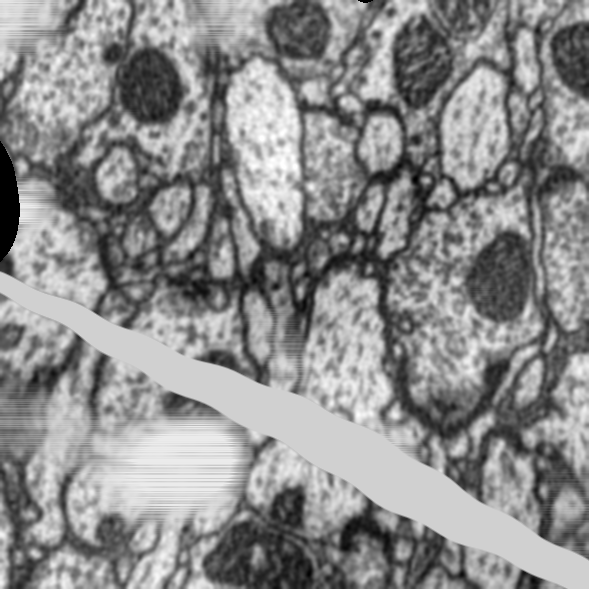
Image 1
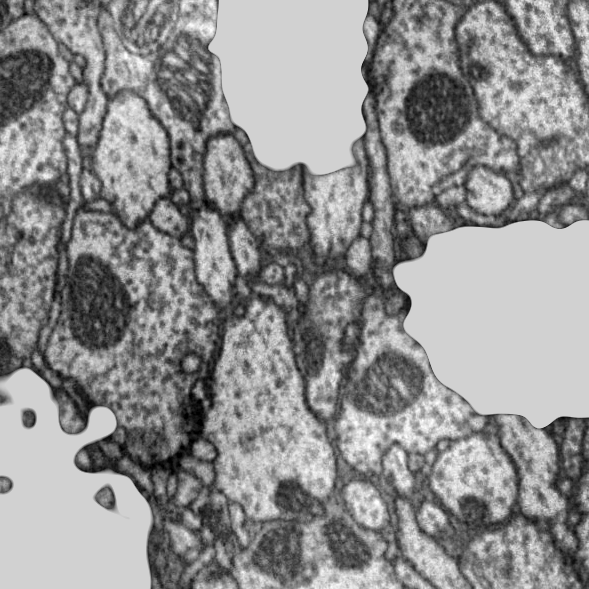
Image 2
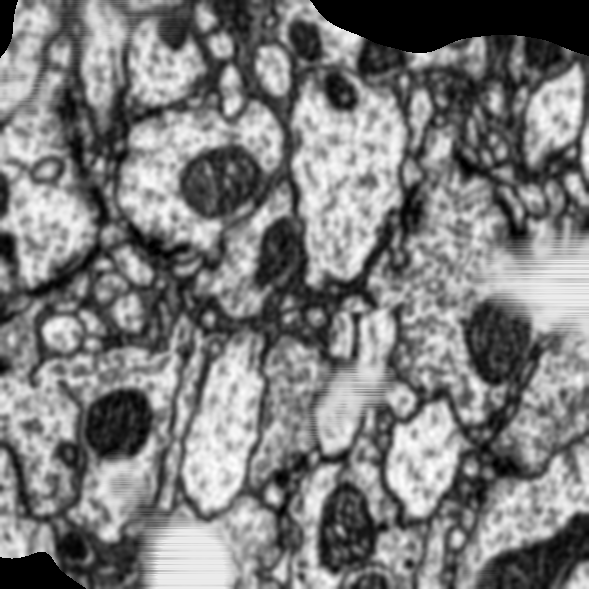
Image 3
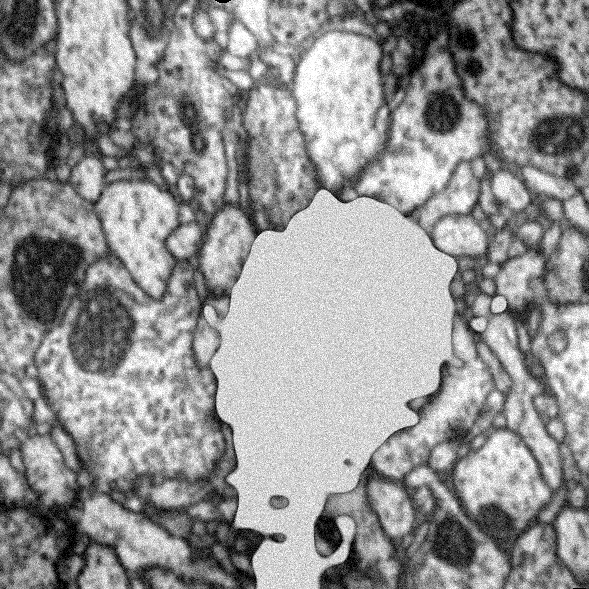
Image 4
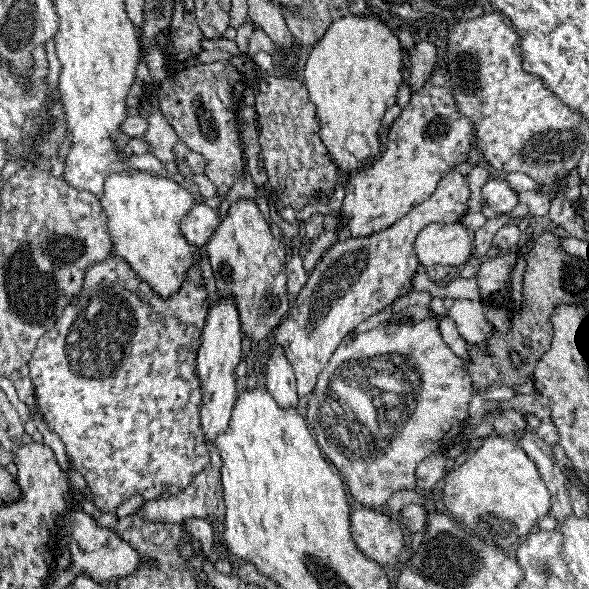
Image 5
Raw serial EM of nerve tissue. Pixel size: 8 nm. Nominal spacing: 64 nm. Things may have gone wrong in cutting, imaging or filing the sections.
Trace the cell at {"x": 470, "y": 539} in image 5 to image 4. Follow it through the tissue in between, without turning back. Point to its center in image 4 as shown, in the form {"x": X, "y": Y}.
{"x": 459, "y": 572}

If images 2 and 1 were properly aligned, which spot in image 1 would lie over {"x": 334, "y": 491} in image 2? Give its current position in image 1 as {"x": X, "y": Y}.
{"x": 241, "y": 504}

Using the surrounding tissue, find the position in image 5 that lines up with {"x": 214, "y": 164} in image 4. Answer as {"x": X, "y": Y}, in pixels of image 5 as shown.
{"x": 224, "y": 146}

